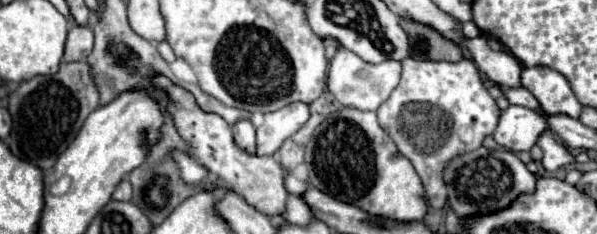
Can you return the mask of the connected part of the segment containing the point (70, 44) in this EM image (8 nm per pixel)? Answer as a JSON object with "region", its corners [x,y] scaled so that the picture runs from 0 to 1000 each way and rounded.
{"region":[[[122,111],[109,179],[109,265],[142,256],[156,214],[156,128],[139,111]]]}

